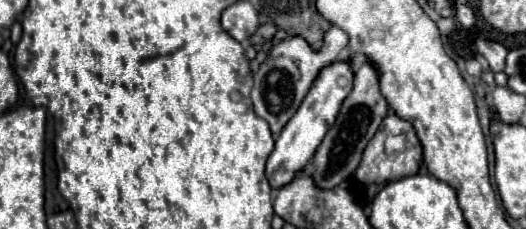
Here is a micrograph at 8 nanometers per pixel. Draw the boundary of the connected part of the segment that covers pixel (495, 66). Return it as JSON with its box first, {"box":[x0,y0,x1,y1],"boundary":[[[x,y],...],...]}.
{"box":[476,38,508,72],"boundary":[[[478,38],[478,40],[476,40],[476,48],[478,48],[478,52],[488,60],[492,72],[502,72],[502,70],[504,70],[508,50],[506,50],[502,44],[498,44],[498,42],[488,42],[488,40],[484,40],[484,38]]]}

